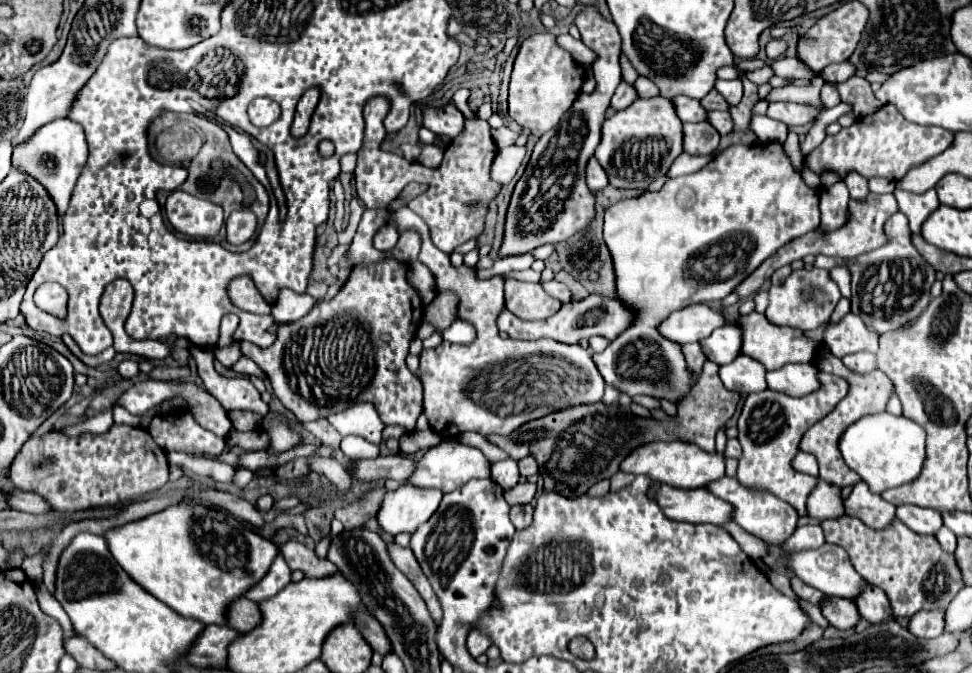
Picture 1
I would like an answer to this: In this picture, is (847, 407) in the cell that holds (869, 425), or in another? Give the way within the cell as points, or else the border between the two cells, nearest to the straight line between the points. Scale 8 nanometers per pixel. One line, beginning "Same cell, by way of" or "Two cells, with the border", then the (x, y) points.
Two cells, with the border (861, 479), (844, 462), (839, 447), (841, 435), (860, 418), (868, 416), (868, 414), (886, 411)

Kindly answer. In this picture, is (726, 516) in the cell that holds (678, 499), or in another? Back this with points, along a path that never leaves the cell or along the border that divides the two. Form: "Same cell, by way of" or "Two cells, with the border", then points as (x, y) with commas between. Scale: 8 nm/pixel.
Same cell, by way of (701, 508)

